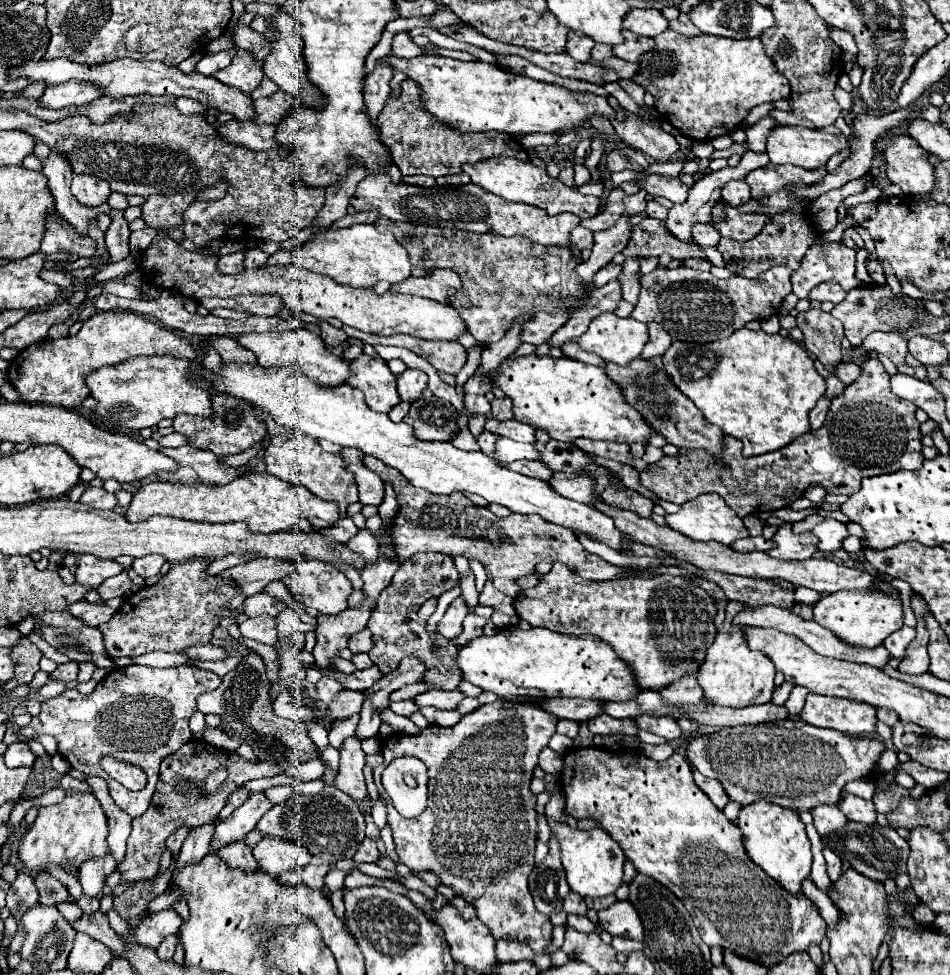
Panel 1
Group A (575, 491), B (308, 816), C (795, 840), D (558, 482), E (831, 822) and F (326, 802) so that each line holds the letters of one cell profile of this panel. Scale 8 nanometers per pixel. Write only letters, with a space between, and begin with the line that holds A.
A D
B F
C
E

